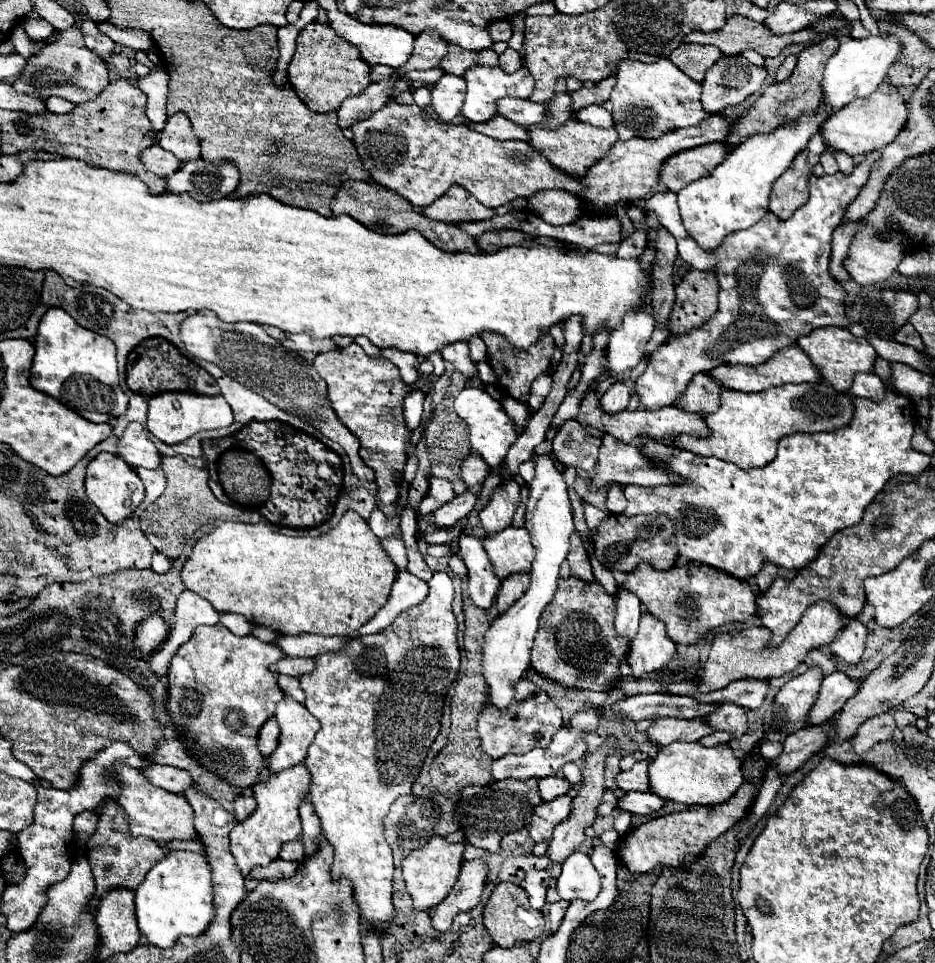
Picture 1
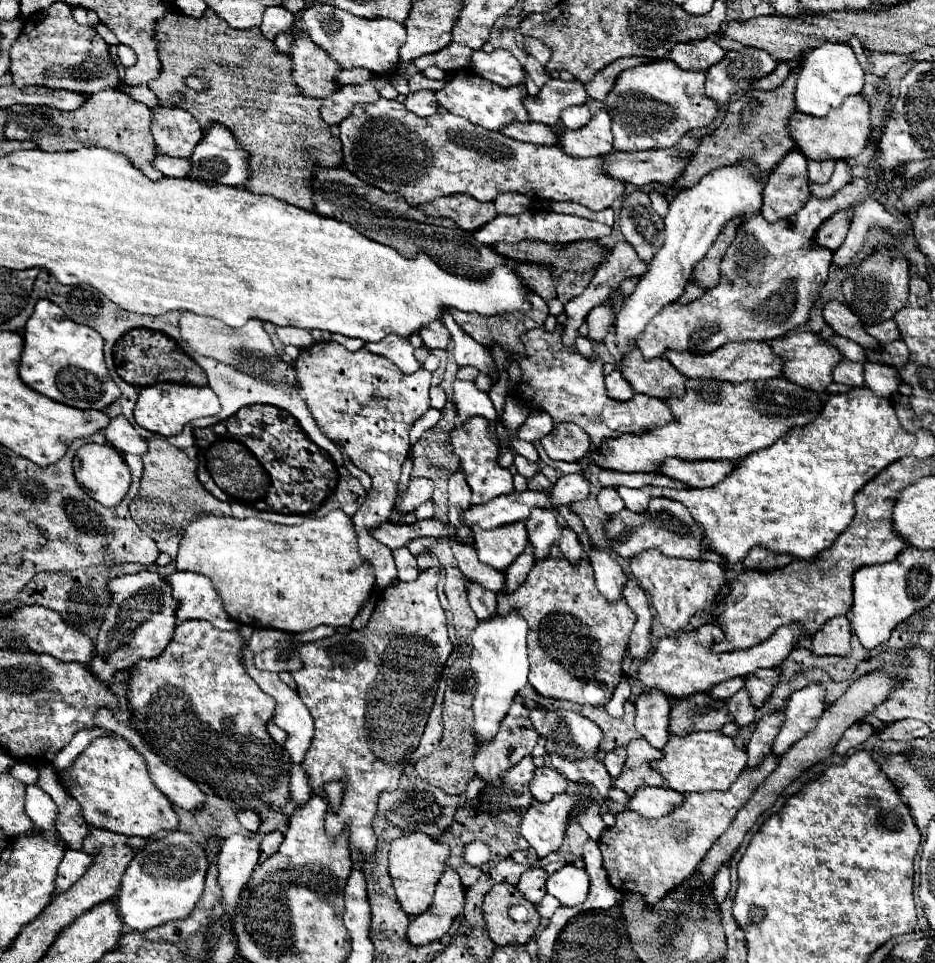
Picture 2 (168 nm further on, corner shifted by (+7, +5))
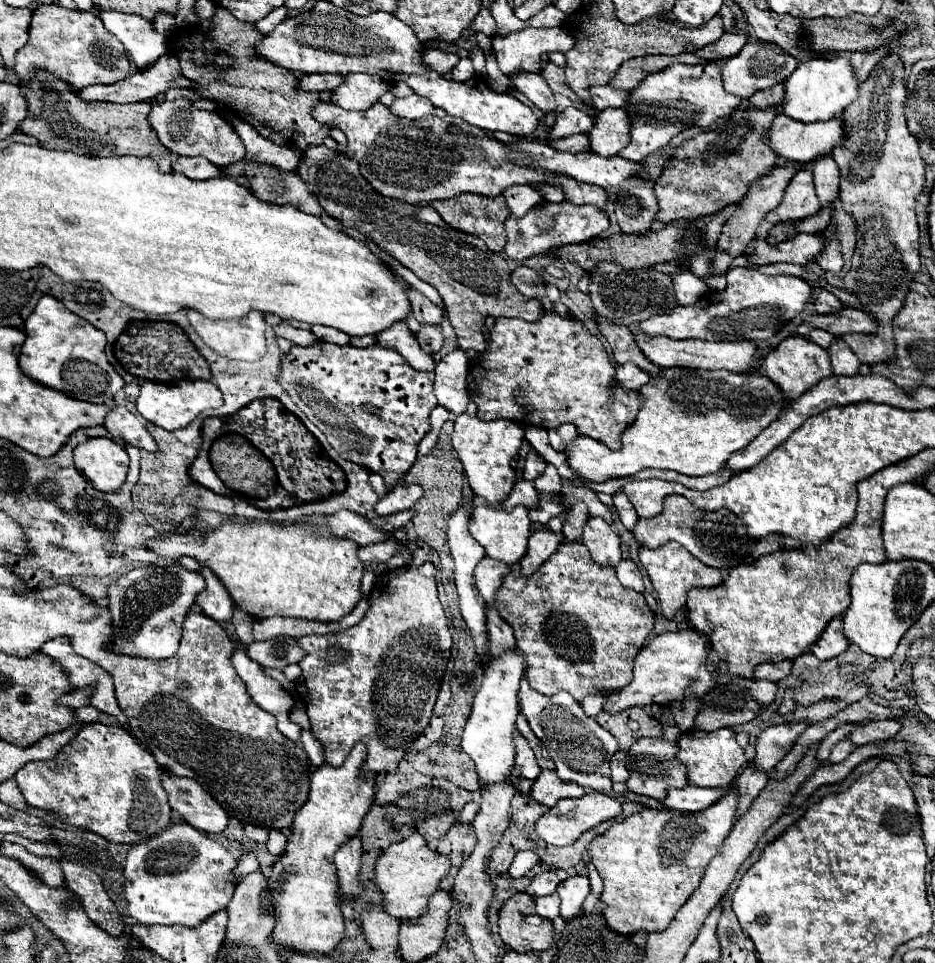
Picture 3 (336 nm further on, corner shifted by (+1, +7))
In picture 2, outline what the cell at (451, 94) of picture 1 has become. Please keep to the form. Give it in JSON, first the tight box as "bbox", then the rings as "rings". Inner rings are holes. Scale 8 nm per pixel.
{"bbox":[405,89,439,117],"rings":[[[431,89],[409,93],[407,99],[405,99],[405,105],[407,105],[407,109],[411,113],[415,113],[419,117],[429,117],[429,115],[439,111],[439,103],[437,103],[435,91],[431,91]]]}

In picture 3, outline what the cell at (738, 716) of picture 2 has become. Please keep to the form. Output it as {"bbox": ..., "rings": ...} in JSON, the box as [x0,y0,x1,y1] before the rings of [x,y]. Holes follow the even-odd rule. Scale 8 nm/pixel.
{"bbox":[751,679,777,705],"rings":[[[759,679],[751,683],[751,695],[755,695],[755,699],[759,699],[759,703],[769,705],[773,703],[775,695],[777,695],[777,683],[775,681],[767,681],[767,679]]]}

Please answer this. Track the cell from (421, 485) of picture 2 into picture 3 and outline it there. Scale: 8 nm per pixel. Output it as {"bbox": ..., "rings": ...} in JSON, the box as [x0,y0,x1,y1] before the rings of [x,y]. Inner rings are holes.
{"bbox":[375,485,423,517],"rings":[[[397,485],[385,497],[379,499],[379,503],[375,505],[375,513],[385,517],[385,515],[391,515],[391,513],[411,509],[413,503],[421,497],[421,493],[423,493],[423,489],[419,485],[409,485],[409,487]]]}

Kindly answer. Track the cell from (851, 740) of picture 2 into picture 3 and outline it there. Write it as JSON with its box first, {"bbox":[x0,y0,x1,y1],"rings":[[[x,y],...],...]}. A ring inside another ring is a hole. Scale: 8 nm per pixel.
{"bbox":[829,739,855,763],"rings":[[[841,739],[841,741],[831,749],[829,763],[841,763],[843,759],[847,759],[847,755],[849,755],[853,749],[855,749],[855,747],[851,745],[849,739]]]}

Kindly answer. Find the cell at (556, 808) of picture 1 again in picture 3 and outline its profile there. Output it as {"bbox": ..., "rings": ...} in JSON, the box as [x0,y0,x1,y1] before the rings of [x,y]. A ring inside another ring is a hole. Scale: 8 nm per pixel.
{"bbox":[535,791,621,845],"rings":[[[593,791],[593,793],[587,793],[587,795],[579,797],[579,799],[561,799],[553,809],[549,809],[537,821],[535,831],[545,843],[571,845],[575,839],[579,839],[581,833],[593,829],[595,825],[599,825],[599,823],[603,823],[607,819],[615,819],[619,813],[621,813],[621,803],[615,797],[599,793],[599,791]]]}

